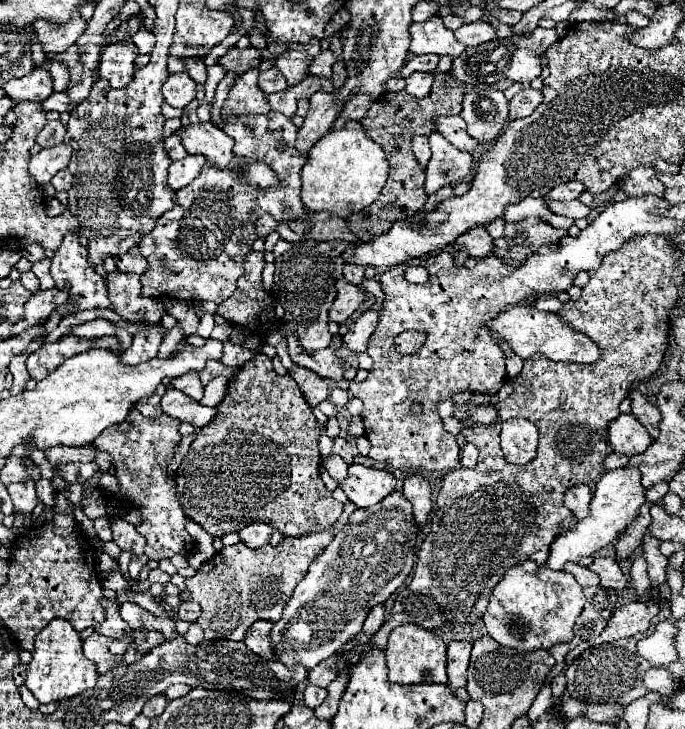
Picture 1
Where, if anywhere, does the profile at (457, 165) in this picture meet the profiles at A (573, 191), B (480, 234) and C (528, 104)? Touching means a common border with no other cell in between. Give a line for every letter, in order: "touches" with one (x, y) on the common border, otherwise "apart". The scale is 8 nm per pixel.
A: apart
B: apart
C: apart

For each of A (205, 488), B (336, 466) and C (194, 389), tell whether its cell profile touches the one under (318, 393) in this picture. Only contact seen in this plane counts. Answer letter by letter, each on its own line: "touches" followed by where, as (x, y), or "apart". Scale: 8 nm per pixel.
A: touches (300, 390)
B: apart
C: apart

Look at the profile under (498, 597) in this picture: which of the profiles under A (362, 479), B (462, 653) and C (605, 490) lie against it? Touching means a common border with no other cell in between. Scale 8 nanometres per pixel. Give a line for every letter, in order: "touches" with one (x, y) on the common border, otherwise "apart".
A: apart
B: apart
C: touches (553, 569)

